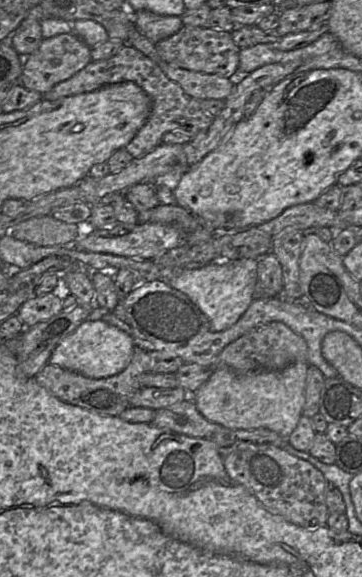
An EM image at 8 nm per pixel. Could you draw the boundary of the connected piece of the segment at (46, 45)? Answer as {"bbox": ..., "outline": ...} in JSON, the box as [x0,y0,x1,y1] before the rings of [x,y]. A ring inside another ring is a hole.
{"bbox":[19,33,91,94],"outline":[[[62,33],[43,38],[38,49],[23,59],[19,83],[28,90],[45,94],[56,84],[69,79],[91,62],[90,51],[91,47],[75,34]]]}

